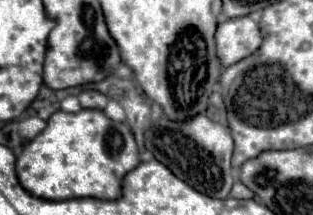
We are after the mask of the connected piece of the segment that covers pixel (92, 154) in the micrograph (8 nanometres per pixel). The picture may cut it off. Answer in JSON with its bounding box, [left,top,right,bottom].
[16,109,138,199]

